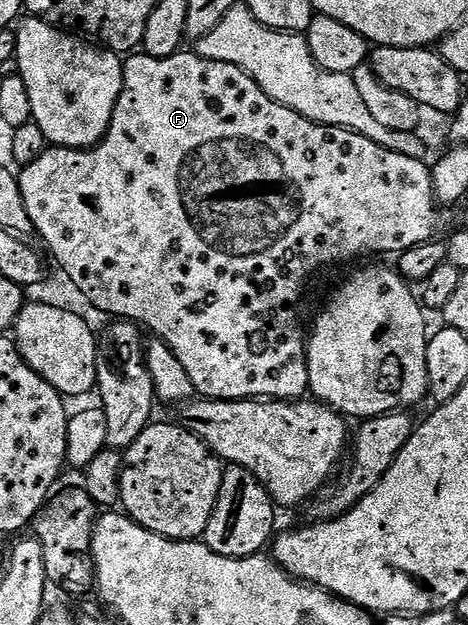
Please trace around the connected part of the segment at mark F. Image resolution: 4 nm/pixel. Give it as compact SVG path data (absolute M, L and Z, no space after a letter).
M133 52L124 59L121 95L117 101L117 107L105 137L96 146L88 150L68 150L65 146L46 148L43 156L39 156L39 160L35 160L20 171L21 195L25 201L27 216L31 220L36 237L41 237L45 241L46 248L53 253L54 260L58 262L56 265L59 270L71 276L72 281L76 283L76 287L87 296L91 304L106 316L114 314L112 316L114 319L128 320L140 324L148 333L150 330L153 336L156 336L162 342L166 342L171 348L171 352L175 352L175 356L179 356L179 364L183 364L187 376L191 376L191 384L194 391L202 399L220 400L222 402L304 399L310 393L307 330L306 327L301 327L301 322L297 319L297 301L300 300L301 293L305 290L305 281L312 274L319 273L324 266L333 266L336 262L349 262L352 258L359 257L360 254L392 254L392 256L398 256L416 246L433 242L435 238L433 233L437 230L437 213L439 213L433 196L433 171L425 162L411 160L411 156L403 156L399 152L391 152L387 148L367 140L367 136L359 136L353 129L345 130L342 126L324 126L318 122L311 121L309 118L304 118L299 112L295 112L291 108L271 100L271 96L267 96L263 92L263 88L259 88L259 84L255 84L255 80L251 80L251 76L247 76L247 72L243 72L235 64L223 64L219 60L207 60L206 58L201 58L196 52L185 53L178 52L171 55L170 58L156 58L144 52Z

